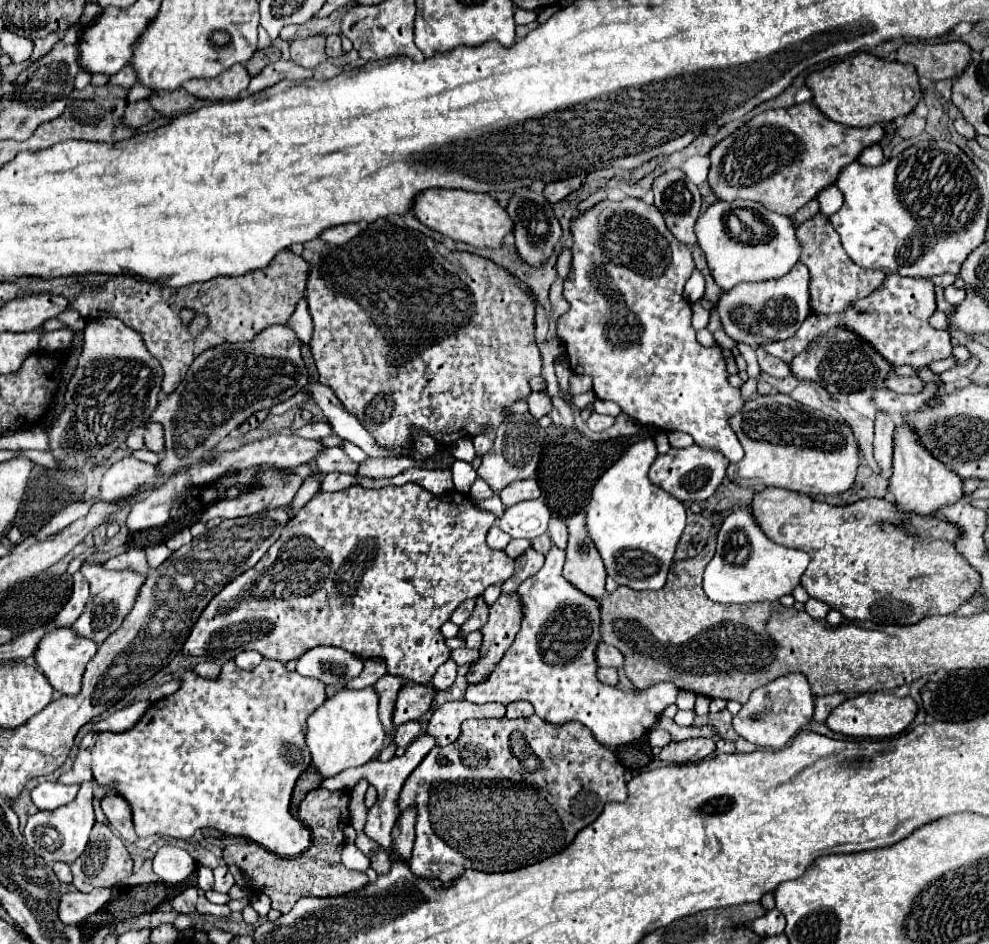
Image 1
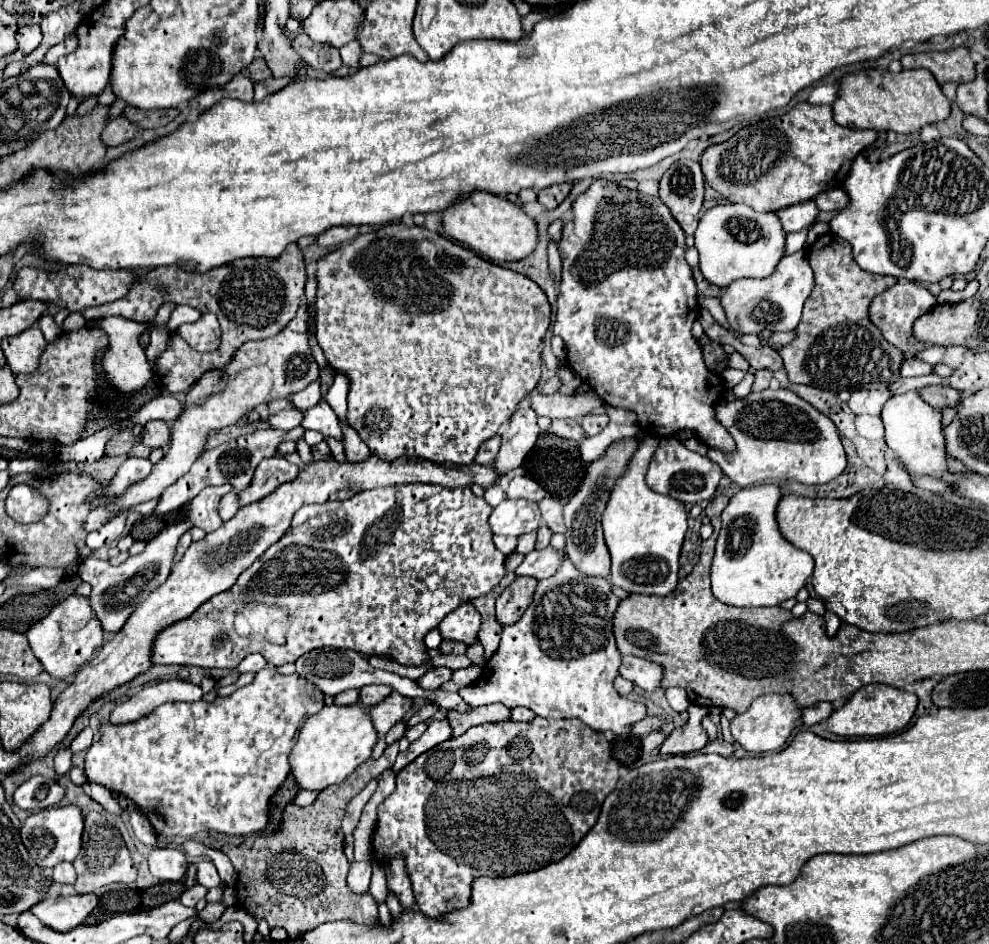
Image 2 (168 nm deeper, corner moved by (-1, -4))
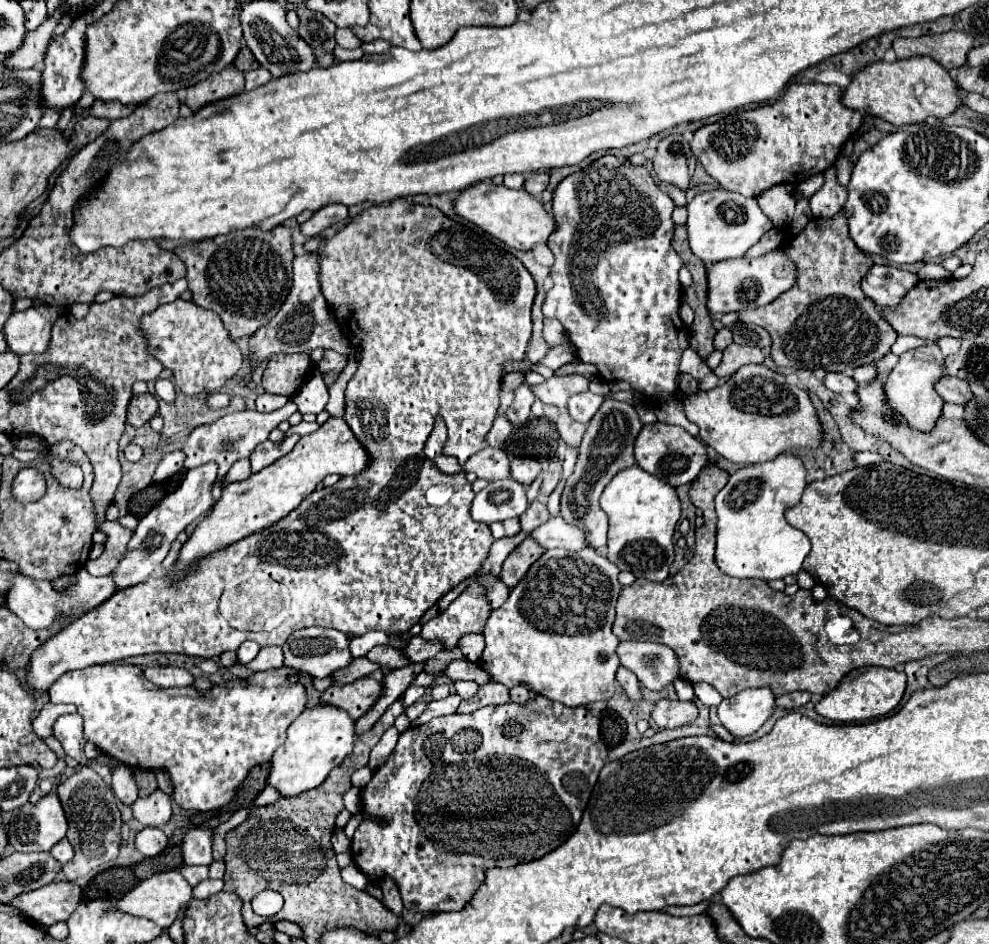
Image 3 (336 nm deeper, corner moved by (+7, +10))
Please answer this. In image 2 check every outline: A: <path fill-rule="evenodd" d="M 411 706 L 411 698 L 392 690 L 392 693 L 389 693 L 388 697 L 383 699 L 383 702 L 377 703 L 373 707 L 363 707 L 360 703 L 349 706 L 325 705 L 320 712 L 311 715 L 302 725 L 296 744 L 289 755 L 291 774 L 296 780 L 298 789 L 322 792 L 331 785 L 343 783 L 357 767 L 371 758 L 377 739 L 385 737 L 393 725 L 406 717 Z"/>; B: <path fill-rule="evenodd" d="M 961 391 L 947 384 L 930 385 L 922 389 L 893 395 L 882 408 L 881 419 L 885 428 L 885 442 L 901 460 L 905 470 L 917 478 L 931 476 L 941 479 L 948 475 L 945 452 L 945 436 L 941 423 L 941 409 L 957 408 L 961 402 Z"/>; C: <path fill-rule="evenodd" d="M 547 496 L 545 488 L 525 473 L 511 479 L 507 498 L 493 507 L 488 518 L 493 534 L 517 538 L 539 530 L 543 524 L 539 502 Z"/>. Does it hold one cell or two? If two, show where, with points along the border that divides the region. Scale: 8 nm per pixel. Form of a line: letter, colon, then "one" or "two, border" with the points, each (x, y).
A: two, border (368, 708), (367, 711), (371, 718), (371, 723), (379, 736)
B: two, border (919, 390), (921, 397), (939, 410)
C: two, border (507, 498), (520, 497), (538, 504)

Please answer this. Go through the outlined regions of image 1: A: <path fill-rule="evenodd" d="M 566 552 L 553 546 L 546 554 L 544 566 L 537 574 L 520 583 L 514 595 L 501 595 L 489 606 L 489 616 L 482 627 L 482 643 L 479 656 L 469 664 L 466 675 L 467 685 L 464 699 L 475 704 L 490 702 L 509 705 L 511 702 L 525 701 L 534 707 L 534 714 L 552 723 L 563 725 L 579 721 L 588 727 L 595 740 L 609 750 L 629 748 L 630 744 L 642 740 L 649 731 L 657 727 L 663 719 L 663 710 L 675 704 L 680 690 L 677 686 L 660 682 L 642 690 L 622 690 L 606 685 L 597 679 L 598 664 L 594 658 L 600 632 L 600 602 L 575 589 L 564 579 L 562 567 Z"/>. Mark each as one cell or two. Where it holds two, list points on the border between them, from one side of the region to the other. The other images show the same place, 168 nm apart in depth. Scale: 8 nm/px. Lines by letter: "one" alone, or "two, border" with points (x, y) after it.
A: two, border (516, 593), (522, 613), (519, 629), (507, 650), (487, 677), (478, 684), (469, 686)

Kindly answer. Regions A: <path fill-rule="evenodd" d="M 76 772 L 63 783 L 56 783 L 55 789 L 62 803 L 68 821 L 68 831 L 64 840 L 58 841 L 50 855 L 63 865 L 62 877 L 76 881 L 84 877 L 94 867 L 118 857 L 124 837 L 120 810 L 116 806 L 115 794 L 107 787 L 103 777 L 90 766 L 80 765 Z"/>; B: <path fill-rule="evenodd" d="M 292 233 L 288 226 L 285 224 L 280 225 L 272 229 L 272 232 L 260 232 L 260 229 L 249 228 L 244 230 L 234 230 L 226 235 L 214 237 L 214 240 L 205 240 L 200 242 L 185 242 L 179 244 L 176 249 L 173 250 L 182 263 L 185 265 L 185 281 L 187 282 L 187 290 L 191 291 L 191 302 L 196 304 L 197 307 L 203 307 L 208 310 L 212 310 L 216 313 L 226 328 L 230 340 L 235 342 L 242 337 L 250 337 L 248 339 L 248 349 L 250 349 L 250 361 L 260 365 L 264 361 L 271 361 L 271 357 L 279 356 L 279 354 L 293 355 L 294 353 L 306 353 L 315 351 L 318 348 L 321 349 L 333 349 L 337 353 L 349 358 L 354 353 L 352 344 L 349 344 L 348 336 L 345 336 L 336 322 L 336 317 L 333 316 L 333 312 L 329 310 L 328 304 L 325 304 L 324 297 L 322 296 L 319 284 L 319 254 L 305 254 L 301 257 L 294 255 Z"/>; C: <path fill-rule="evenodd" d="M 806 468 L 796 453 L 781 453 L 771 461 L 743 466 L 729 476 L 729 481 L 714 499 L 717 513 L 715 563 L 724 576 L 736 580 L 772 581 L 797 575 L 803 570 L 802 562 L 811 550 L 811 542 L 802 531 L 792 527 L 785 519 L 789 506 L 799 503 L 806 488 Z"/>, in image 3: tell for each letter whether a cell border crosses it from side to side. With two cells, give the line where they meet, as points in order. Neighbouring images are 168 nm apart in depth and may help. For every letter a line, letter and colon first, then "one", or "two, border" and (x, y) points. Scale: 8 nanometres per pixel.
A: two, border (64, 838), (72, 848), (73, 855), (63, 865)
B: two, border (295, 256), (292, 259), (292, 284), (283, 303), (271, 319), (250, 337)
C: one

